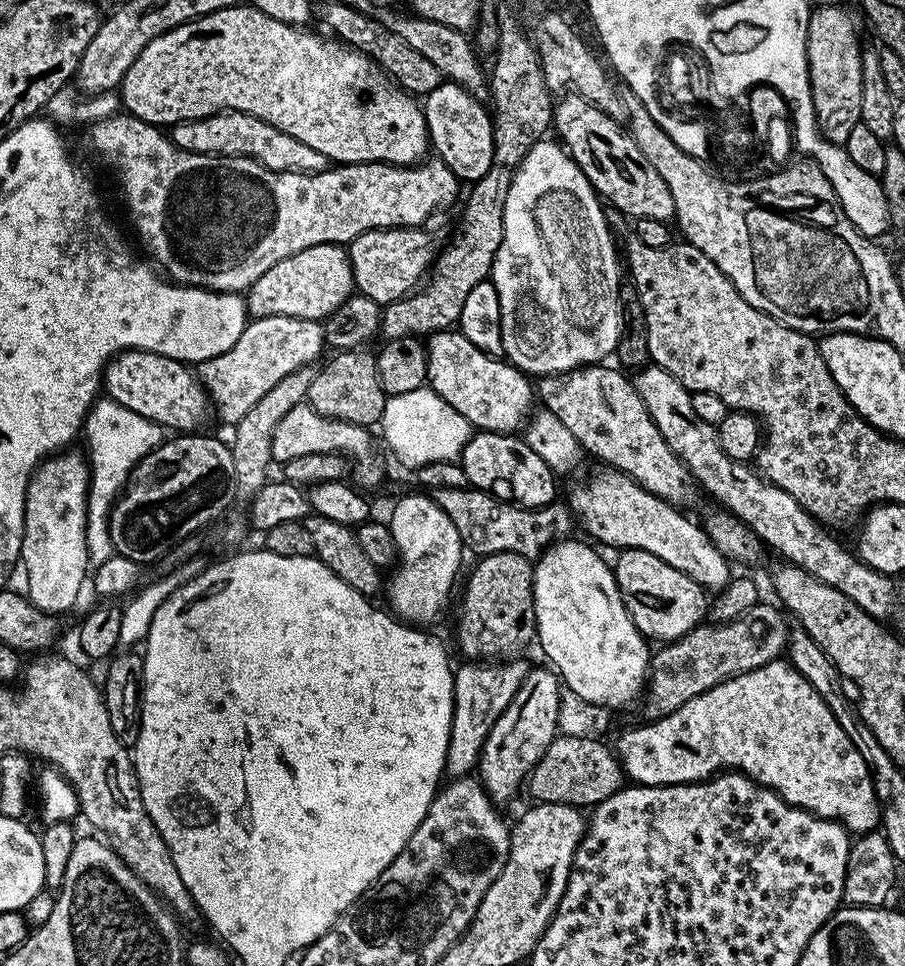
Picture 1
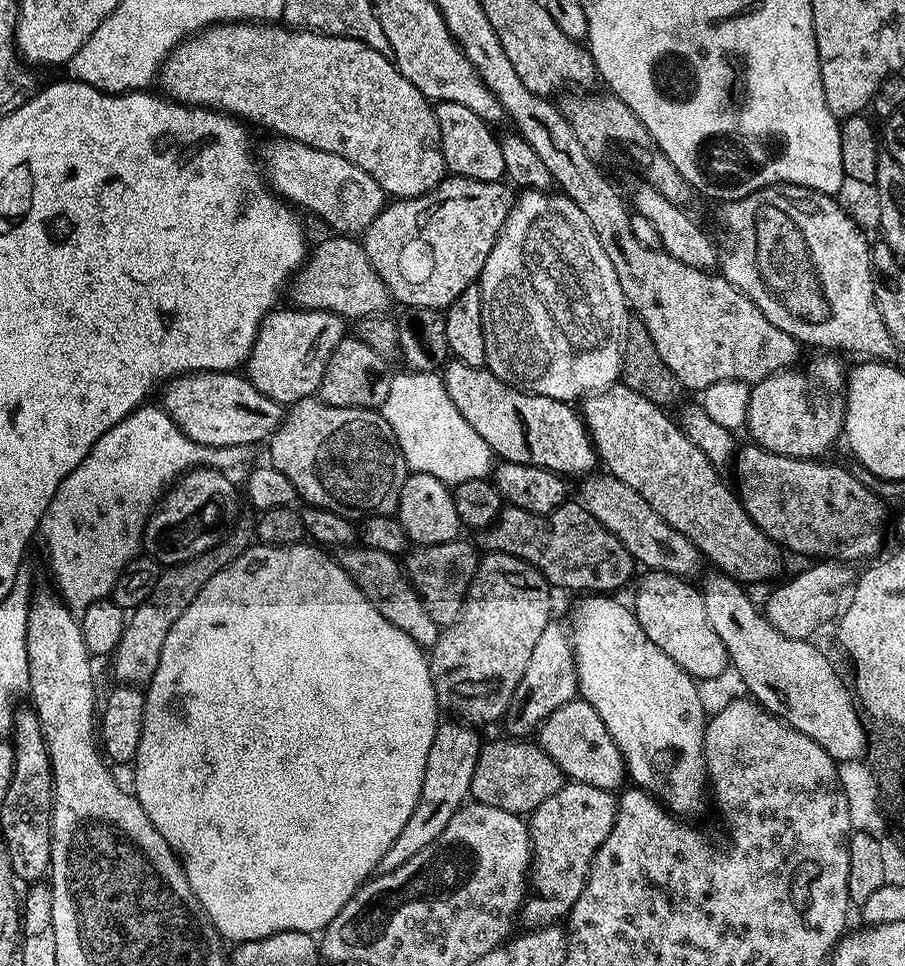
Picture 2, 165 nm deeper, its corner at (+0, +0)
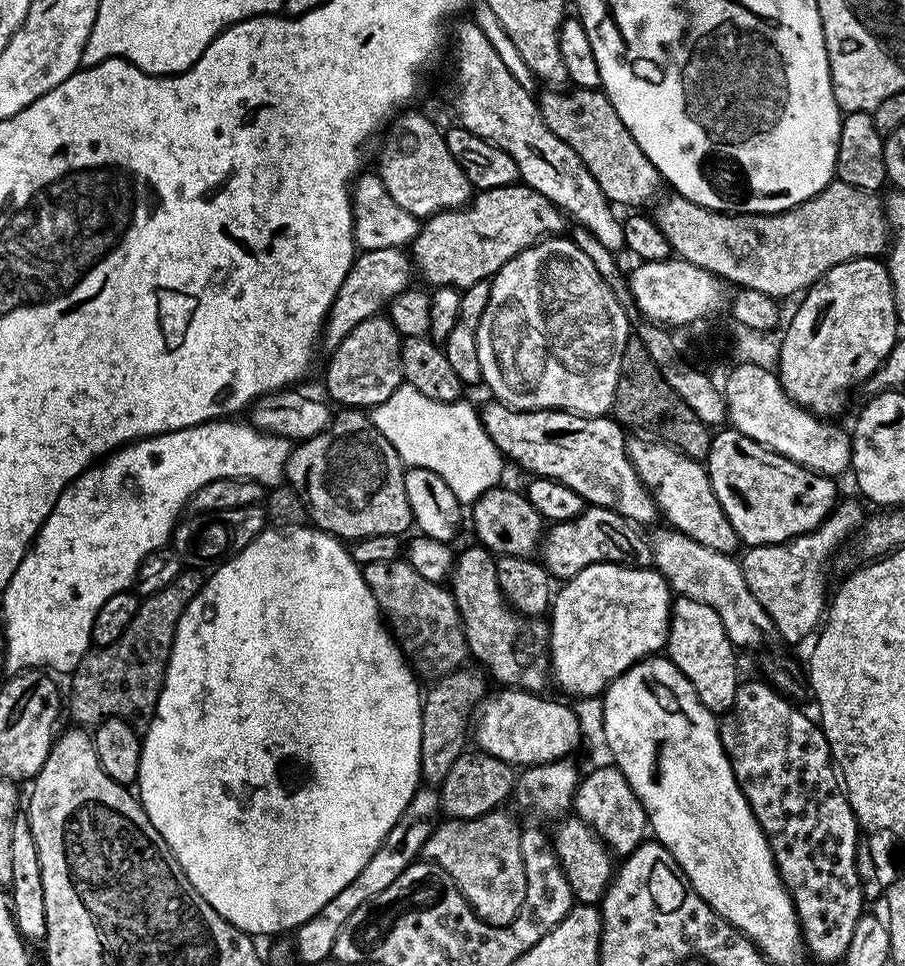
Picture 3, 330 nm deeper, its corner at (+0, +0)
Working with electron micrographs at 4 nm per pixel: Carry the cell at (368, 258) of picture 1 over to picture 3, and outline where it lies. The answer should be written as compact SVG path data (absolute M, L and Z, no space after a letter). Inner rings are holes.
M517 182L504 188L485 188L477 191L471 201L462 208L451 208L445 212L436 212L421 223L420 232L410 245L410 255L415 271L428 286L450 286L466 289L474 282L482 282L496 275L496 271L510 258L526 250L549 236L561 235L565 230L566 217L550 198L538 194L528 184Z

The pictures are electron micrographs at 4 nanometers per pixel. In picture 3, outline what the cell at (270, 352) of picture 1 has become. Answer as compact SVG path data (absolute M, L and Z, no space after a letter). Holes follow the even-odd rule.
M404 248L361 251L352 261L352 268L346 274L338 294L334 298L328 318L324 322L322 344L325 349L336 348L366 318L377 315L398 294L402 294L414 284L412 257Z

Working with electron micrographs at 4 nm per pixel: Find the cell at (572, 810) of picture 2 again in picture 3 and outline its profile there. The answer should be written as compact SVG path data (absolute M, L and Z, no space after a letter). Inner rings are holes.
M615 766L596 768L585 775L576 788L574 812L579 819L584 820L608 845L617 857L629 856L638 845L645 843L649 831L648 814L642 802L634 794L630 782L626 782L620 769Z

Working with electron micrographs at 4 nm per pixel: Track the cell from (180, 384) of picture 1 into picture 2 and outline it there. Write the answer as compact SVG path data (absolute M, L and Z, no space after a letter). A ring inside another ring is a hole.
M239 371L230 372L190 372L177 376L165 383L164 401L162 407L170 414L170 418L194 442L211 448L225 448L226 446L253 446L261 440L267 441L280 428L286 415L285 409L274 398L266 398L266 394L251 384L247 375Z

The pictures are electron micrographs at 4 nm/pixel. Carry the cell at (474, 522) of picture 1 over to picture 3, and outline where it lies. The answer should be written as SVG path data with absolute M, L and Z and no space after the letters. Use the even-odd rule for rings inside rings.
M588 506L574 518L555 521L543 533L538 556L548 569L549 577L560 582L574 578L574 574L595 564L625 564L627 568L651 568L652 545L640 532L643 531L637 525L617 512L612 512L609 508Z

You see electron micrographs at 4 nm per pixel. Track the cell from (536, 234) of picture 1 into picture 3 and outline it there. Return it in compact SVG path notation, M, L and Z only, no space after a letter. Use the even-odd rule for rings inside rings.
M563 235L549 236L536 244L531 244L526 250L522 250L514 258L506 262L496 271L496 275L490 280L490 302L486 302L486 310L482 314L482 322L478 322L478 366L482 366L481 381L493 392L495 399L502 404L508 404L511 408L521 408L523 412L536 412L539 408L555 408L562 412L577 412L579 416L603 416L611 413L612 405L616 403L616 387L618 386L618 374L622 366L622 350L630 338L630 321L628 315L622 310L618 298L606 286L606 282L594 270L594 262L578 250L578 246L572 239Z

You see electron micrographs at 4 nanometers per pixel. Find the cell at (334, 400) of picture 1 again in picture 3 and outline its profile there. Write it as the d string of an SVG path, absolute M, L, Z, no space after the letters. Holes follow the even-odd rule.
M377 314L358 322L336 348L331 349L328 369L324 372L324 388L329 401L337 400L344 408L371 410L386 402L394 390L404 383L400 331L387 315Z

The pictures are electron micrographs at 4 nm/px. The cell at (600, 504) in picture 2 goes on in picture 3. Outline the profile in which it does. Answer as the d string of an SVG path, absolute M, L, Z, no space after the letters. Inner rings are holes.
M671 526L663 527L657 527L657 532L650 536L652 563L656 571L664 576L664 581L673 593L694 598L717 612L730 642L737 649L760 648L771 640L775 641L777 634L774 622L770 622L770 614L762 610L758 598L750 594L750 586L746 586L746 578L742 578L739 561L729 553L694 542L688 535L677 532Z

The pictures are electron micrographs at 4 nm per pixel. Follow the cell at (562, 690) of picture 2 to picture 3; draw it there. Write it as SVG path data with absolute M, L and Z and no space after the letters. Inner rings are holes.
M595 564L586 566L574 578L563 581L555 593L554 599L550 605L550 631L548 634L548 650L550 653L550 676L564 692L569 692L572 696L596 696L599 697L607 690L614 681L623 674L623 672L637 664L640 660L647 660L659 653L668 642L668 621L672 618L672 602L674 593L669 588L668 583L664 581L661 572L651 568L627 568L625 564Z

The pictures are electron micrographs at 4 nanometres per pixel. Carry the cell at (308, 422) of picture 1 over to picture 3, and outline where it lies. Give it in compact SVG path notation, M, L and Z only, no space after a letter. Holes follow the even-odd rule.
M358 408L337 411L322 434L299 441L284 467L287 483L297 488L308 504L311 523L344 542L374 534L400 536L413 527L405 471L398 450L382 438L371 415Z

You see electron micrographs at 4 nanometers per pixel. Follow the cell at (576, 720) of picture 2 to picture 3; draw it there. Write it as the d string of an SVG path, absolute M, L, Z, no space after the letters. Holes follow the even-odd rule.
M500 690L497 696L491 696L479 705L474 716L474 744L476 740L475 747L479 751L513 766L531 766L571 757L571 752L579 746L580 720L574 709L567 708L556 700L547 700L547 695L523 690Z

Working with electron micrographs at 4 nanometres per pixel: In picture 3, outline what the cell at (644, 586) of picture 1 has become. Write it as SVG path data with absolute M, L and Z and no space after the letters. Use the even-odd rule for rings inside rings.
M676 596L672 602L672 618L668 621L667 659L694 686L702 706L723 714L734 706L738 679L736 680L737 649L730 642L722 626L722 618L710 606L694 598Z

